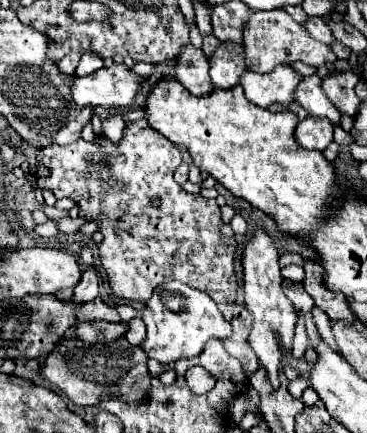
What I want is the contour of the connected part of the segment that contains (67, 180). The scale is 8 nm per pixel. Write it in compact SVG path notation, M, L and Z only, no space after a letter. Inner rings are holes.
M139 119L125 127L125 135L119 145L107 137L86 142L81 138L70 145L49 145L37 153L37 163L51 169L51 177L39 177L37 187L49 189L57 199L69 197L79 205L79 215L87 221L99 223L103 241L99 243L101 265L109 275L113 293L121 299L145 305L153 291L165 281L183 281L193 289L205 291L217 305L233 305L237 301L237 279L235 279L235 253L237 241L221 235L221 211L215 199L203 199L201 195L187 193L175 183L173 173L181 165L181 151L169 143L159 131L151 129L147 119ZM159 197L163 203L159 209L151 207L151 199ZM129 227L137 227L129 235Z

